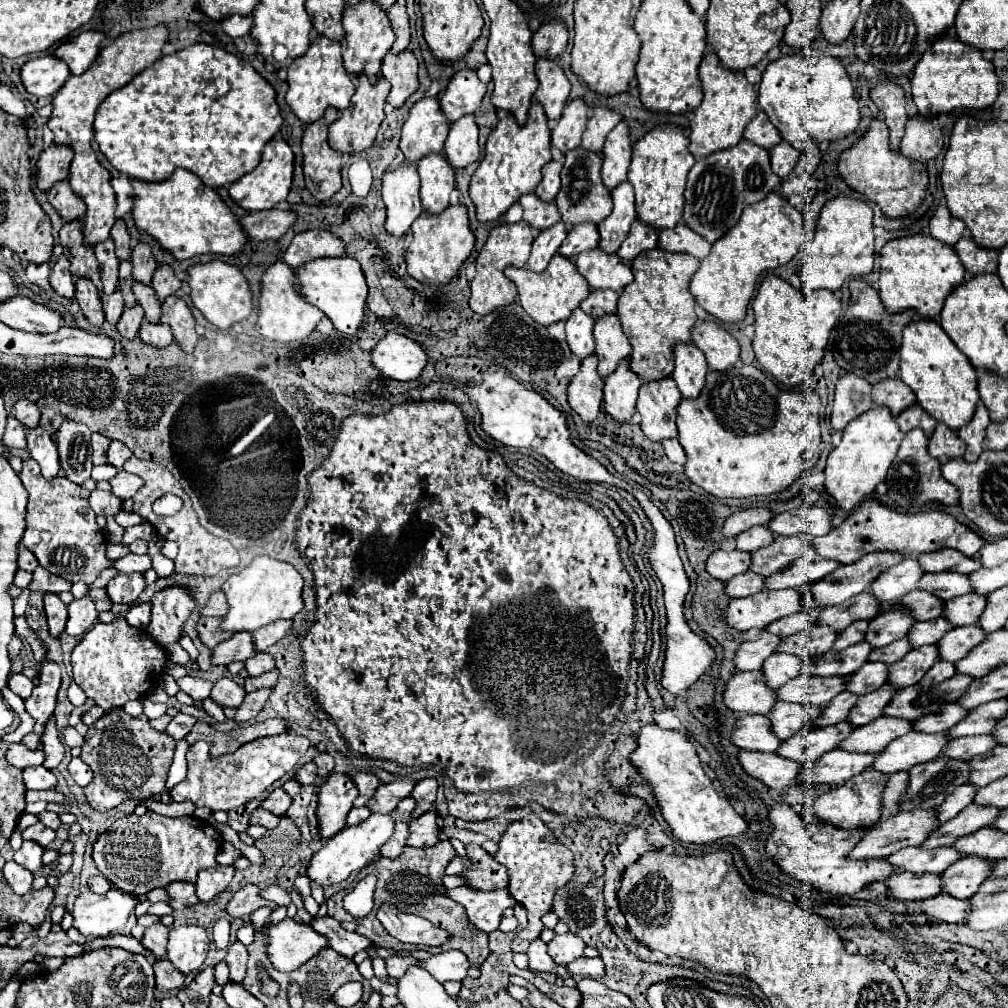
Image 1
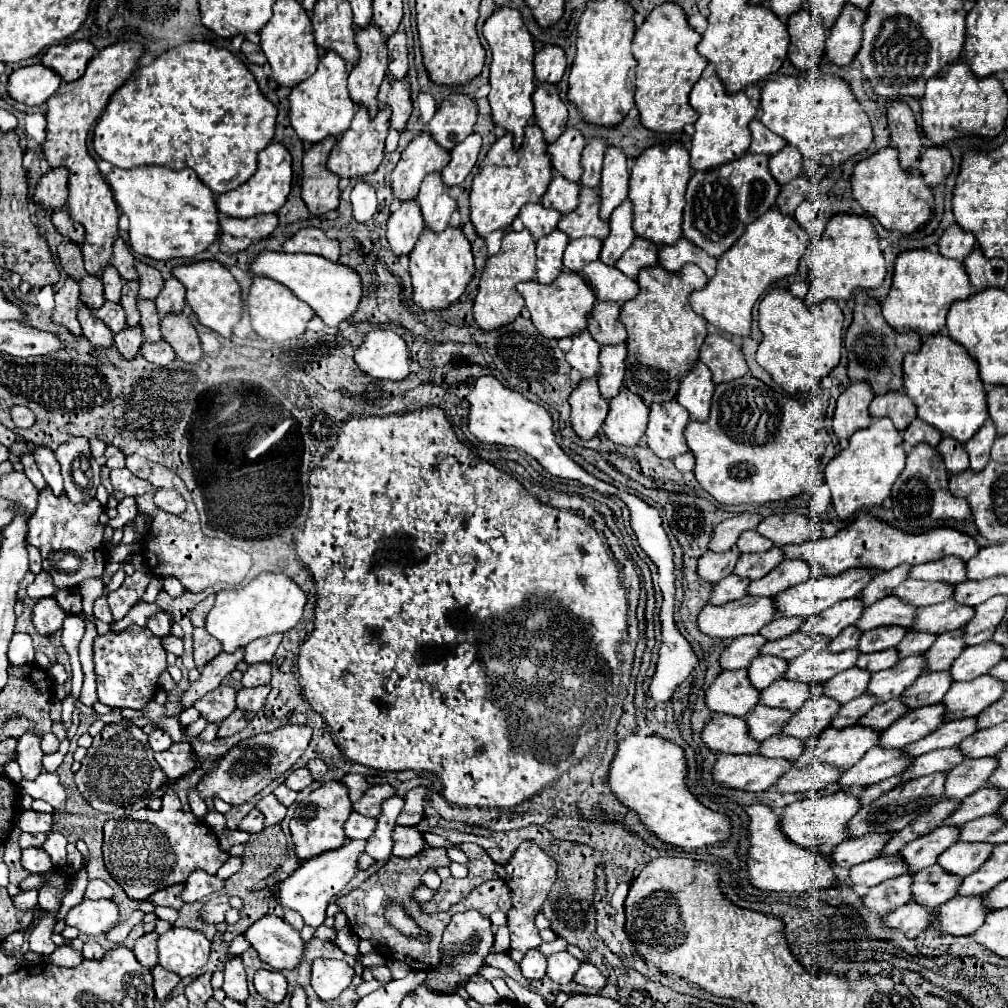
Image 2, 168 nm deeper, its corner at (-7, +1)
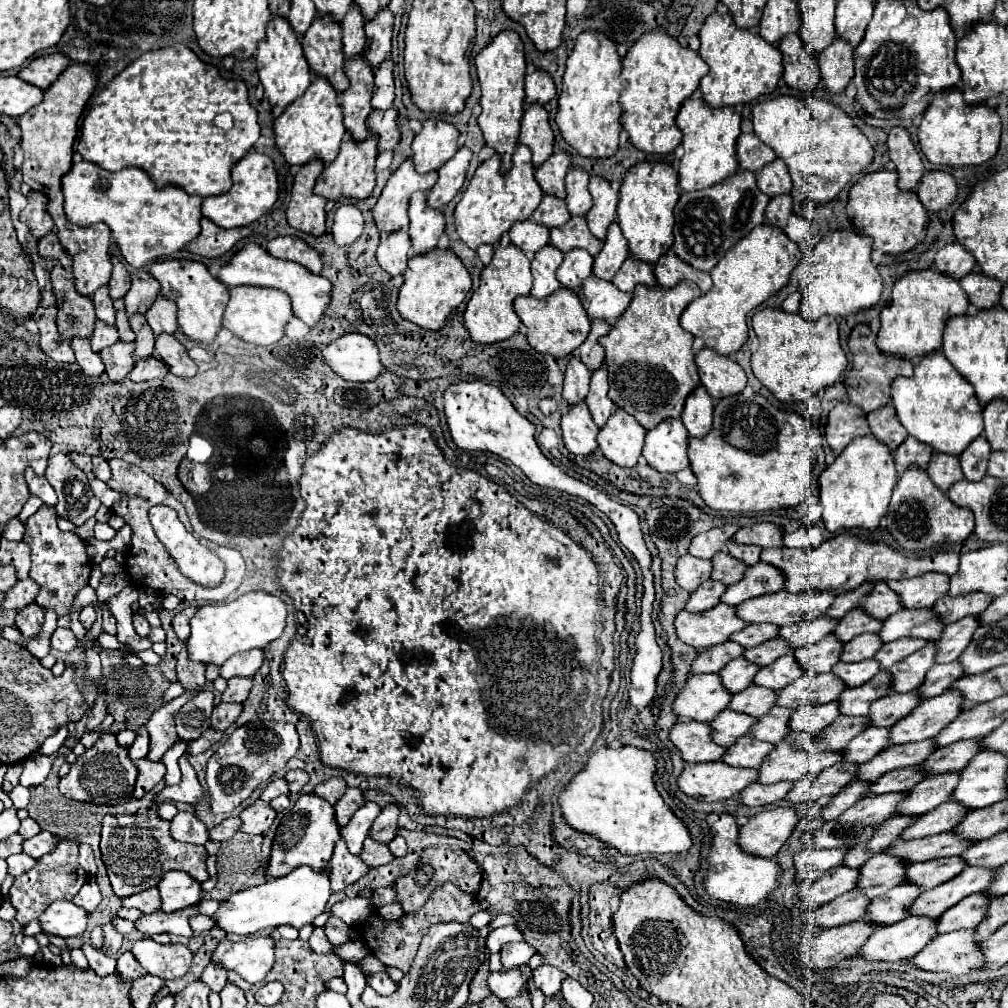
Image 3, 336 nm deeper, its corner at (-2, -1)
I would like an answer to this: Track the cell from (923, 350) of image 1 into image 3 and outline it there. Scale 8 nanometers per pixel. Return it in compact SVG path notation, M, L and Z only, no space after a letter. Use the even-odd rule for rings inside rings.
M943 352L925 356L915 366L913 378L897 378L891 384L891 404L909 436L931 446L935 452L959 456L977 436L983 434L981 406L977 402L975 390L951 366Z

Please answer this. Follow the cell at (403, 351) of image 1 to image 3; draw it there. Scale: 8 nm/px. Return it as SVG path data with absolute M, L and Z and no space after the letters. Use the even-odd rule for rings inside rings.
M343 334L321 350L323 362L343 380L369 382L383 372L379 350L363 334Z

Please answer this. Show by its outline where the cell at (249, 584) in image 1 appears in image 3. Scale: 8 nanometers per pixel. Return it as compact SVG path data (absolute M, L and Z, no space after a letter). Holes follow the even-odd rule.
M247 592L241 598L215 604L215 606L201 606L197 608L195 616L191 618L191 634L187 638L187 652L189 658L203 664L217 664L221 666L227 658L237 652L265 648L273 640L277 640L285 628L287 606L281 598L271 596L267 592Z

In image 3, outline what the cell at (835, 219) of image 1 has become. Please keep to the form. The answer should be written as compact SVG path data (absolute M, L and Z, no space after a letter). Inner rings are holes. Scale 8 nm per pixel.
M835 230L827 234L815 250L797 266L797 280L801 290L801 316L809 322L829 314L847 318L861 310L877 306L881 300L881 276L871 262L871 238L863 238L853 230Z

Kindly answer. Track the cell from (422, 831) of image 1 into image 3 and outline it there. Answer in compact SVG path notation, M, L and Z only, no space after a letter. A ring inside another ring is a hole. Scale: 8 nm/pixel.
M367 838L363 842L363 852L359 854L359 858L369 866L369 868L377 868L381 864L389 864L393 860L393 854L389 852L387 844L379 844L371 838Z

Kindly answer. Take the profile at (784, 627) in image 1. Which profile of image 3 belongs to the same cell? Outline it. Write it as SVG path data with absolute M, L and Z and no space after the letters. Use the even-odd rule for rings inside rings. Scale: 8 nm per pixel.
M747 624L741 632L731 634L729 640L735 640L737 644L751 648L751 646L757 646L757 644L763 644L763 642L775 638L777 632L779 632L779 628L773 624Z

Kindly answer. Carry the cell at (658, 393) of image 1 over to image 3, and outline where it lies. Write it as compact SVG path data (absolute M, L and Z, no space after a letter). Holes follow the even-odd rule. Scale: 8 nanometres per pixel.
M669 418L645 436L643 458L661 474L675 474L689 466L689 434L679 418Z

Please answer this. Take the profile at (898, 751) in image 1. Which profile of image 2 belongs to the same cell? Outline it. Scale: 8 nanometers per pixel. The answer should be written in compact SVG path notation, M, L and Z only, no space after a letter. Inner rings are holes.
M880 746L868 750L864 758L848 768L840 776L840 786L852 788L852 786L870 786L884 778L904 774L914 758L904 758L904 750L884 750Z

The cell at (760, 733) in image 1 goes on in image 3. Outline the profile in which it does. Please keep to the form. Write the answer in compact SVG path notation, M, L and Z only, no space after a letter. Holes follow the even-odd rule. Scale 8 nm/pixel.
M679 722L669 732L671 744L679 750L681 758L689 764L721 760L727 748L711 740L711 726L703 722Z

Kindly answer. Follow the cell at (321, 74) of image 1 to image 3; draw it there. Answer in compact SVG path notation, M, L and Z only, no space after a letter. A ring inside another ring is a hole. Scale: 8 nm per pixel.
M317 78L301 98L285 108L285 112L275 120L273 130L275 146L289 166L303 166L313 158L319 158L323 164L331 164L339 154L339 144L347 132L337 92L325 78Z

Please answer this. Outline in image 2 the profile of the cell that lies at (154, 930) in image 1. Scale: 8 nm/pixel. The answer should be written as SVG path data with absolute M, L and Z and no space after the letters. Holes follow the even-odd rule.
M150 932L150 934L144 934L142 938L138 938L134 944L134 954L136 954L138 962L146 968L154 968L158 964L156 938L158 938L158 932Z

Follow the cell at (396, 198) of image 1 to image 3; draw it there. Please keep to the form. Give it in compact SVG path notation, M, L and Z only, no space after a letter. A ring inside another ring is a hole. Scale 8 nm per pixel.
M405 230L393 232L377 248L377 262L389 276L399 276L407 268L411 240Z

